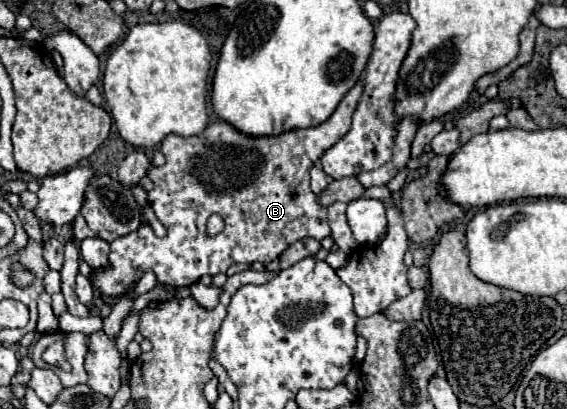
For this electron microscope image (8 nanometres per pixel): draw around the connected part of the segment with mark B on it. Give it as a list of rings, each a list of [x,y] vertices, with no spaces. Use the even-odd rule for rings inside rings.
[[[360,78],[354,88],[346,92],[334,114],[312,128],[304,130],[292,130],[284,132],[280,136],[272,138],[250,138],[234,130],[226,122],[214,122],[206,126],[206,130],[198,136],[176,136],[168,134],[162,140],[162,154],[166,156],[166,164],[160,168],[150,168],[148,178],[152,172],[154,188],[148,192],[148,200],[154,206],[158,220],[166,226],[166,236],[156,238],[154,232],[144,224],[136,232],[122,236],[110,244],[110,264],[104,270],[94,270],[90,274],[90,280],[100,288],[100,292],[106,292],[110,296],[122,296],[132,282],[140,280],[146,270],[152,270],[160,284],[172,284],[172,286],[190,286],[198,282],[204,274],[216,276],[220,272],[226,272],[232,264],[250,264],[250,262],[262,262],[268,266],[280,254],[286,250],[288,244],[302,240],[302,238],[316,238],[324,240],[330,236],[330,226],[326,222],[326,208],[316,202],[316,194],[310,190],[310,166],[328,150],[340,136],[344,136],[352,124],[352,112],[356,110],[356,104],[362,96],[364,80]],[[212,214],[220,214],[224,218],[224,230],[208,238],[206,236],[206,220]]]

